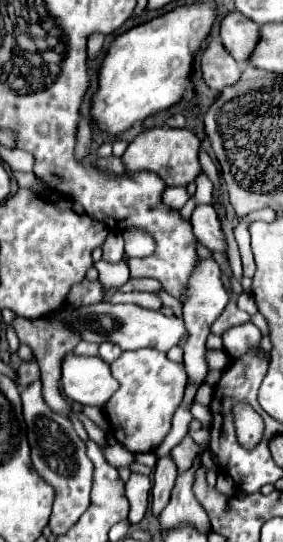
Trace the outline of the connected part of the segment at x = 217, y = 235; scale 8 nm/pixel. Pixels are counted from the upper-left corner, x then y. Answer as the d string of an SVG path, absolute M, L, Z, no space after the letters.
M201 203L195 205L195 211L191 215L191 225L193 225L195 237L209 251L219 251L219 253L227 251L227 241L221 231L221 223L213 205L201 205Z

